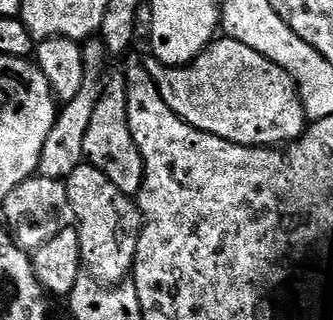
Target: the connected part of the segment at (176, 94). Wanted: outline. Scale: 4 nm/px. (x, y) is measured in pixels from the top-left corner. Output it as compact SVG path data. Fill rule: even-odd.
M225 36L216 38L202 50L200 56L194 58L186 66L172 67L165 65L153 55L147 55L143 62L152 80L160 90L164 104L182 120L198 131L220 136L230 143L244 147L269 146L276 148L294 142L303 134L308 125L306 109L298 96L298 89L286 70L280 68L274 61L268 60L248 44L243 44L235 38Z

